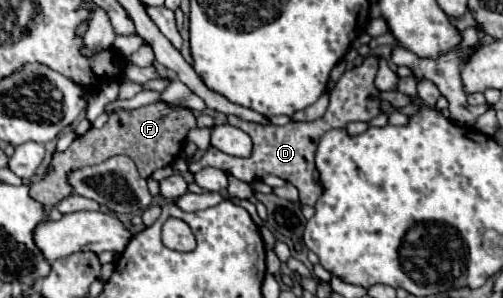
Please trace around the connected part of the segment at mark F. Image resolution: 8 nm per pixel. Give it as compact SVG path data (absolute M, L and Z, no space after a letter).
M156 101L132 111L120 111L108 115L108 121L102 129L90 127L84 135L74 139L74 143L68 147L66 153L54 153L54 159L50 163L52 171L44 181L30 185L30 195L46 207L56 207L62 199L72 195L72 187L66 183L66 175L70 171L102 163L116 155L128 155L136 163L140 175L150 177L152 171L172 165L172 161L182 153L186 145L188 131L194 127L196 127L196 117L192 115L192 111L184 107L168 107L166 101Z

